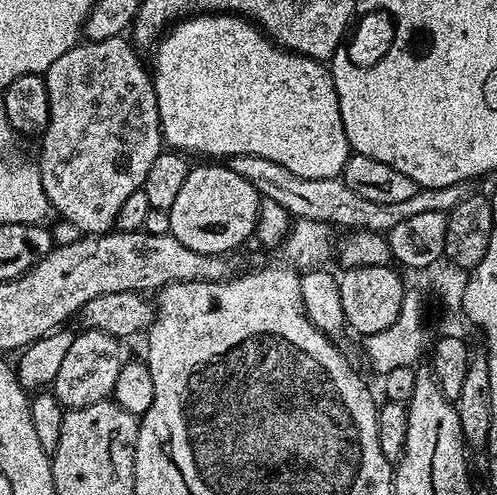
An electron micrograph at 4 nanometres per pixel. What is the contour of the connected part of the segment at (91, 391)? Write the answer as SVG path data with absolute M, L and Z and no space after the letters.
M91 328L75 335L72 347L60 366L52 385L54 397L62 403L63 409L83 408L107 399L116 386L116 378L124 363L119 337L109 336L100 330Z

